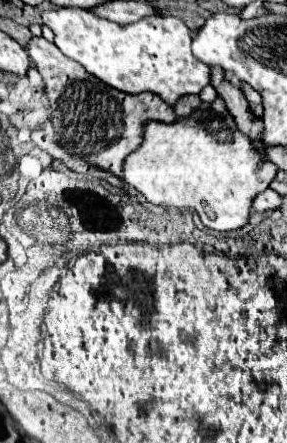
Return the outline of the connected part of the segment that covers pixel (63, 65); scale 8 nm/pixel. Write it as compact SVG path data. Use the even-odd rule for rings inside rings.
M32 38L28 44L28 54L36 62L46 82L46 96L52 112L58 118L56 130L62 130L58 132L58 142L74 154L80 154L88 164L100 166L110 174L122 174L122 162L126 160L126 154L134 152L138 144L142 144L142 126L146 126L146 122L178 120L174 108L162 102L156 94L144 92L132 96L118 92L88 74L78 62L66 58L52 42L44 38Z

